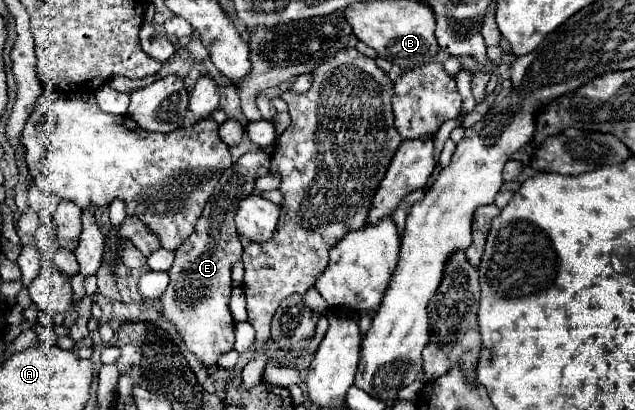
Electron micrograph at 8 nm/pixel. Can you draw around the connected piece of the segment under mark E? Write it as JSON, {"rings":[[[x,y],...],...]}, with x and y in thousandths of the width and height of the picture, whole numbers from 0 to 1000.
{"rings":[[[394,368],[346,432],[340,466],[328,485],[321,520],[309,544],[306,568],[277,607],[277,637],[265,661],[268,695],[252,724],[258,773],[274,788],[274,798],[290,822],[293,846],[321,890],[337,890],[346,866],[369,851],[369,778],[359,754],[365,710],[362,656],[365,641],[381,622],[381,593],[369,549],[369,520],[381,480],[394,480],[400,471],[403,437],[419,427],[422,412],[425,383],[419,383],[413,368]]]}

